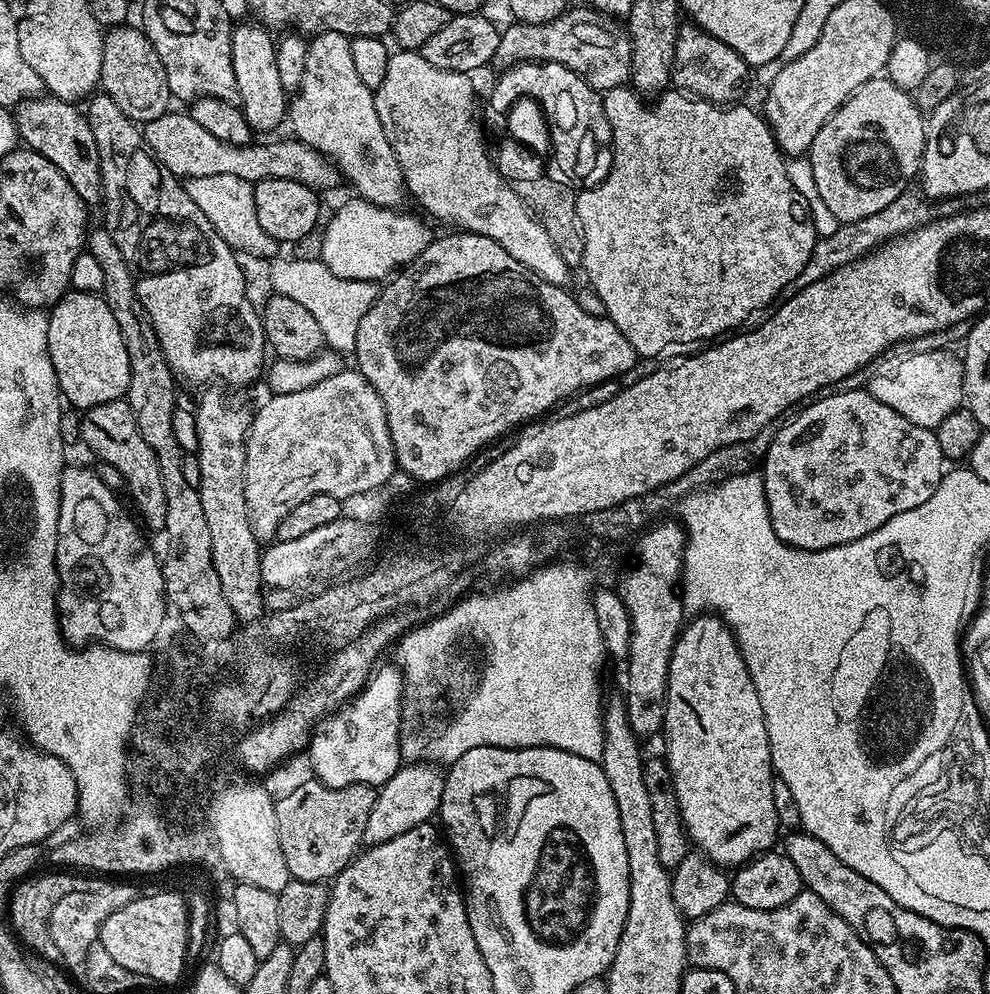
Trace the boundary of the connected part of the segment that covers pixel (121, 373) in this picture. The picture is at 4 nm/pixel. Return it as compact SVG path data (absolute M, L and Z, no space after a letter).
M69 291L48 312L48 353L58 378L60 395L68 400L73 409L93 408L102 402L114 402L127 393L130 386L130 358L126 354L126 342L122 342L122 330L114 322L110 306L106 306L103 295L95 292Z

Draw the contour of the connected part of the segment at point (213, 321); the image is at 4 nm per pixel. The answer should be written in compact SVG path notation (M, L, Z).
M96 94L87 101L86 115L90 134L94 134L94 146L98 146L98 158L100 159L100 186L102 189L102 209L104 208L103 227L108 229L110 238L118 242L118 250L122 250L122 258L130 266L133 276L136 277L136 289L138 298L142 298L142 306L146 306L146 314L158 334L158 342L162 346L162 354L166 354L166 362L170 366L172 375L177 381L184 382L189 380L190 383L196 384L199 380L229 380L232 384L252 384L256 379L261 379L265 371L264 352L266 353L266 341L264 339L264 321L261 313L252 305L252 300L248 297L248 284L244 281L244 272L240 269L237 253L233 251L230 245L219 236L218 230L211 224L210 219L202 212L190 198L185 185L177 177L170 175L156 161L156 157L148 151L142 143L142 128L137 121L132 120L114 102L114 98L103 94Z

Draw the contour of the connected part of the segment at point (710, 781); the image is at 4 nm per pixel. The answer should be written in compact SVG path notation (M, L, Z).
M696 614L691 617L681 627L680 636L676 640L676 645L670 658L670 670L668 671L668 693L666 694L666 714L664 715L664 726L662 737L664 736L664 748L668 769L672 775L673 794L676 795L680 817L684 823L684 830L688 834L689 841L699 851L703 852L713 864L723 866L732 870L742 864L747 864L749 860L767 852L773 847L778 833L778 821L774 810L774 769L772 766L772 755L770 754L770 742L768 741L768 731L766 722L762 714L762 702L758 698L758 690L754 690L754 682L750 678L750 670L746 670L746 662L742 658L740 648L736 645L736 637L732 631L724 625L724 621L715 614Z

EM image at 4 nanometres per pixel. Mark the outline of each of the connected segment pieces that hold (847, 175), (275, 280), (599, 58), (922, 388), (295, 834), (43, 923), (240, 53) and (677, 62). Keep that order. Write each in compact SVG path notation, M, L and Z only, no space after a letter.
M886 78L868 80L818 130L811 148L806 155L814 170L814 182L818 186L818 194L822 202L830 209L830 214L838 218L841 224L853 224L862 218L870 218L882 210L904 192L909 191L911 180L917 179L920 164L924 161L925 113L920 111L913 93L894 86Z
M273 259L267 265L269 266L268 280L272 283L271 291L277 296L294 298L294 302L299 302L305 310L310 310L310 315L318 321L318 327L322 329L324 343L329 349L338 354L355 353L358 326L374 306L378 295L377 285L371 280L338 278L338 274L334 274L334 270L326 267L321 259L282 259Z
M581 6L581 8L569 7L561 16L554 18L550 22L538 22L537 24L518 24L515 22L509 23L509 28L506 27L501 31L500 41L498 42L498 50L494 57L495 67L500 67L500 70L507 70L514 68L518 64L545 64L546 62L554 62L555 64L561 64L566 66L566 70L574 70L574 74L578 74L578 78L585 80L592 89L598 93L603 94L608 92L612 88L625 87L632 79L632 43L628 37L627 27L619 19L605 18L598 12L593 12L591 8L587 6Z
M916 352L901 360L891 356L881 359L871 369L872 377L866 380L866 390L878 398L878 402L886 402L890 410L898 410L898 414L914 422L914 426L935 430L946 414L964 404L964 365L957 353L955 356L952 352Z
M315 778L307 779L276 800L278 842L291 879L328 882L361 851L377 789L370 784L331 788Z
M52 870L49 876L40 876L41 874L33 874L17 883L11 889L12 901L8 904L8 916L12 919L10 928L18 937L19 943L25 949L33 948L38 955L50 963L56 964L60 970L68 969L68 961L65 956L58 952L58 945L54 943L54 937L50 934L50 917L57 907L59 900L63 900L64 896L77 893L78 890L91 890L91 892L100 892L101 887L107 886L109 881L104 878L88 878L92 880L83 880L83 875L69 874L64 870Z
M237 23L232 29L232 61L234 62L234 78L238 78L240 99L238 107L253 133L272 132L286 120L290 103L289 93L282 86L282 78L278 78L278 62L274 47L274 36L269 29L259 23Z
M691 22L681 23L678 30L678 42L674 50L674 62L672 63L671 83L675 85L679 91L695 96L697 100L709 100L711 104L721 106L731 105L740 96L740 91L744 88L748 76L750 80L750 66L741 58L734 50L730 50L730 46L726 46L726 42L722 42L718 38L714 38L706 31L705 28L699 28L697 24Z

